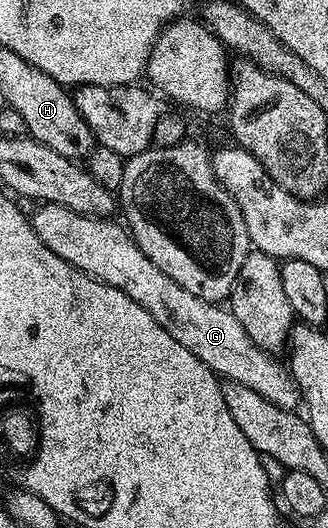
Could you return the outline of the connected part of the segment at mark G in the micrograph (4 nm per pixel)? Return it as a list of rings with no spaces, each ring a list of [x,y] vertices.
[[[43,203],[37,209],[39,211],[32,215],[34,228],[40,241],[44,241],[44,245],[48,249],[52,249],[52,253],[64,257],[64,261],[68,261],[68,265],[72,265],[77,271],[82,271],[90,278],[99,279],[101,283],[107,283],[128,293],[128,297],[132,297],[132,301],[136,301],[136,305],[148,309],[148,313],[152,313],[152,317],[156,317],[156,321],[160,321],[162,328],[172,337],[176,337],[176,341],[180,341],[180,345],[184,345],[184,349],[188,349],[188,353],[192,353],[209,371],[213,371],[223,380],[248,385],[250,389],[256,389],[256,393],[260,393],[262,397],[272,401],[272,405],[285,411],[294,411],[297,408],[297,403],[299,406],[300,392],[296,381],[290,376],[289,370],[283,364],[281,367],[274,360],[277,358],[271,352],[260,349],[260,345],[256,345],[256,341],[252,341],[252,337],[248,337],[248,333],[244,333],[244,325],[240,325],[240,321],[236,321],[236,317],[225,306],[204,301],[204,297],[196,297],[196,293],[188,293],[188,289],[176,285],[176,281],[172,281],[172,277],[168,277],[168,273],[161,271],[139,249],[129,230],[121,222],[113,223],[115,220],[110,217],[81,215],[64,205],[55,203]]]

